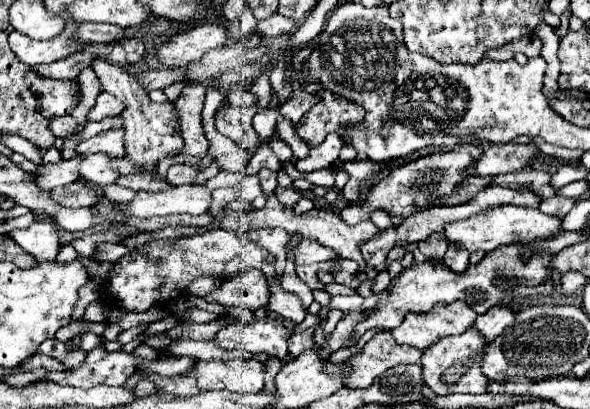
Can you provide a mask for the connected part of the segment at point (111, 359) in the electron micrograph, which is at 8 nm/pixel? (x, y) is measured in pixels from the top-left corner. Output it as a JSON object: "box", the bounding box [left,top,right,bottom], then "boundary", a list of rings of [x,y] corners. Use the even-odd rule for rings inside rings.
{"box":[41,336,143,388],"boundary":[[[99,336],[99,344],[87,352],[85,362],[73,370],[47,370],[41,378],[45,382],[55,382],[61,386],[79,386],[91,388],[95,384],[109,384],[109,386],[123,386],[129,376],[137,370],[137,364],[143,362],[141,356],[133,352],[107,352],[103,348],[105,338]]]}

